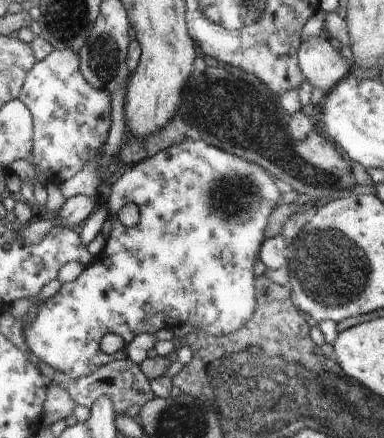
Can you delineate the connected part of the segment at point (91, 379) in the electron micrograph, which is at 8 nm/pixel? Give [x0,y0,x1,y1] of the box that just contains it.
[62,358,155,420]

